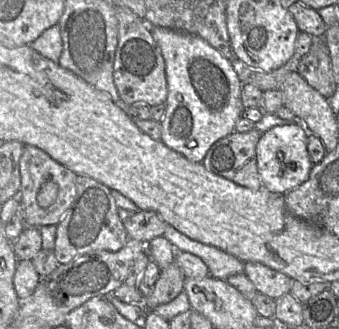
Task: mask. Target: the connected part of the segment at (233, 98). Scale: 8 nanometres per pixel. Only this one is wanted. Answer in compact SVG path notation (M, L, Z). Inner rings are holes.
M150 26L150 28L165 61L168 86L165 113L160 122L160 141L189 161L201 163L215 142L235 131L236 123L244 111L241 101L243 84L238 76L237 63L222 56L200 37L160 26Z

